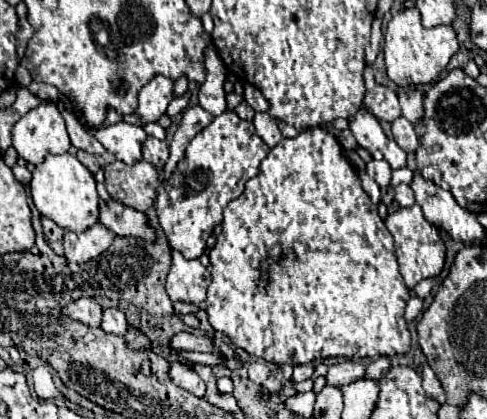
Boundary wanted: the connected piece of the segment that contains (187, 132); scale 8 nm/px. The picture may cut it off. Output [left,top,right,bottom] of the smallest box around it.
[165,105,213,177]

